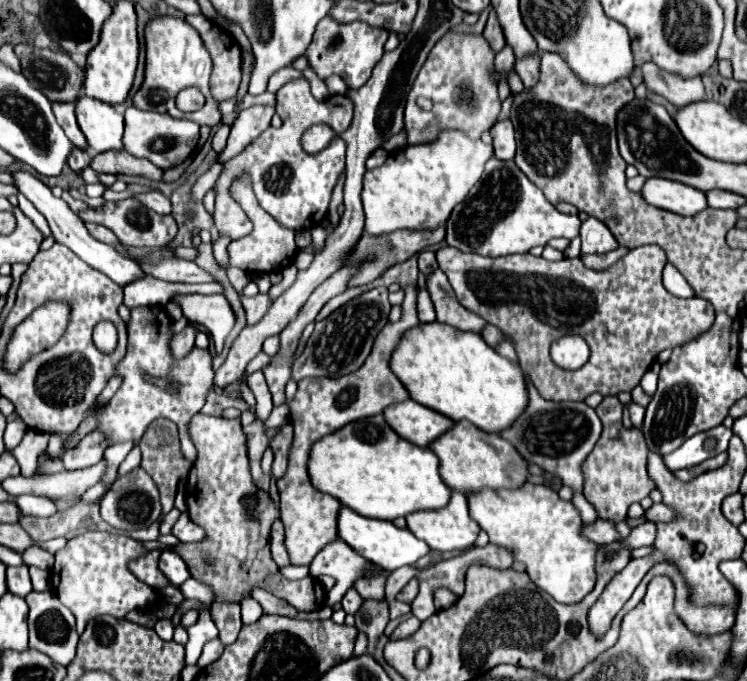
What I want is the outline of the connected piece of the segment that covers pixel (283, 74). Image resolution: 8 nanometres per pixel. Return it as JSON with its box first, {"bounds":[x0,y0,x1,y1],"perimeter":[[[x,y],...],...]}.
{"bounds":[268,67,302,93],"perimeter":[[[284,67],[284,69],[276,71],[276,73],[270,77],[270,81],[268,81],[268,91],[270,91],[270,93],[276,93],[284,83],[288,83],[290,79],[296,79],[296,77],[302,77],[302,73],[296,71],[296,69],[292,69],[292,67]]]}

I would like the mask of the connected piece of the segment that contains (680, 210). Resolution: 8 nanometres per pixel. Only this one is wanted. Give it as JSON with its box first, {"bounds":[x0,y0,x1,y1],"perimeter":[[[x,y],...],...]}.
{"bounds":[642,177,708,215],"perimeter":[[[662,177],[648,179],[642,187],[642,195],[650,205],[678,215],[698,215],[700,211],[708,209],[708,199],[704,191]]]}

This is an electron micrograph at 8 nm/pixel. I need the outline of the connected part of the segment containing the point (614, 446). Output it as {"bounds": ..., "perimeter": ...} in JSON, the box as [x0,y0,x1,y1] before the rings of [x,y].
{"bounds":[584,397,656,523],"perimeter":[[[604,397],[604,401],[598,405],[596,411],[598,417],[602,419],[604,431],[594,451],[584,461],[584,497],[592,505],[596,505],[600,519],[610,519],[618,523],[626,519],[628,507],[648,497],[656,485],[646,471],[648,447],[644,435],[640,429],[626,429],[622,425],[620,417],[624,413],[624,405],[618,401],[618,397]]]}

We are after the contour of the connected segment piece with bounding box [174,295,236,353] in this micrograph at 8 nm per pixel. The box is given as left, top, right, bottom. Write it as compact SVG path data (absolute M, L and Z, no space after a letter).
M180 295L174 301L180 303L188 321L200 323L212 333L214 346L222 352L224 341L236 323L236 315L224 295Z

